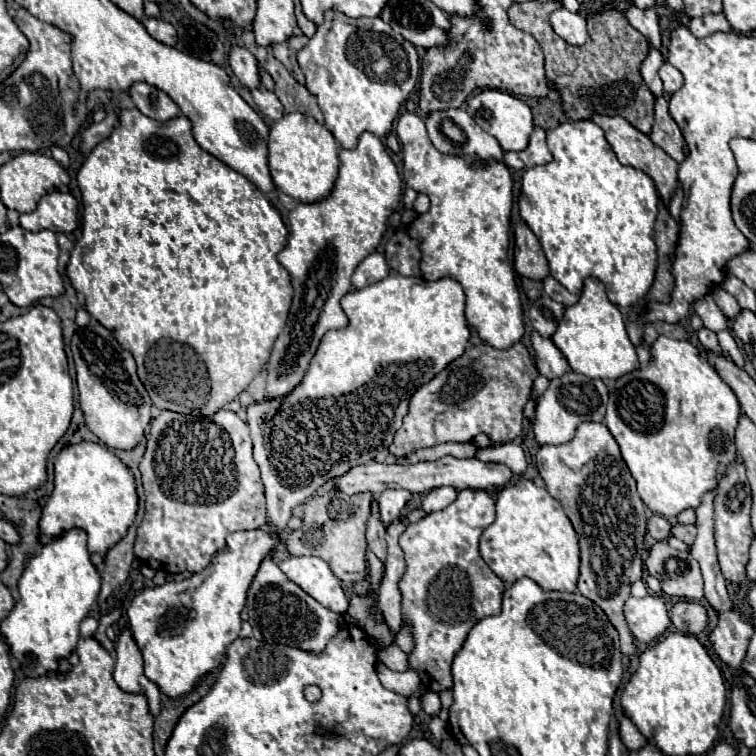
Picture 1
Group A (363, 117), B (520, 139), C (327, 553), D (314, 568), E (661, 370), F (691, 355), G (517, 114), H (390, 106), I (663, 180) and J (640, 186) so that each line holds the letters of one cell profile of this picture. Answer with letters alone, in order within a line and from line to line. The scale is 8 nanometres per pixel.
A H
B G
C
D
E F
I
J

